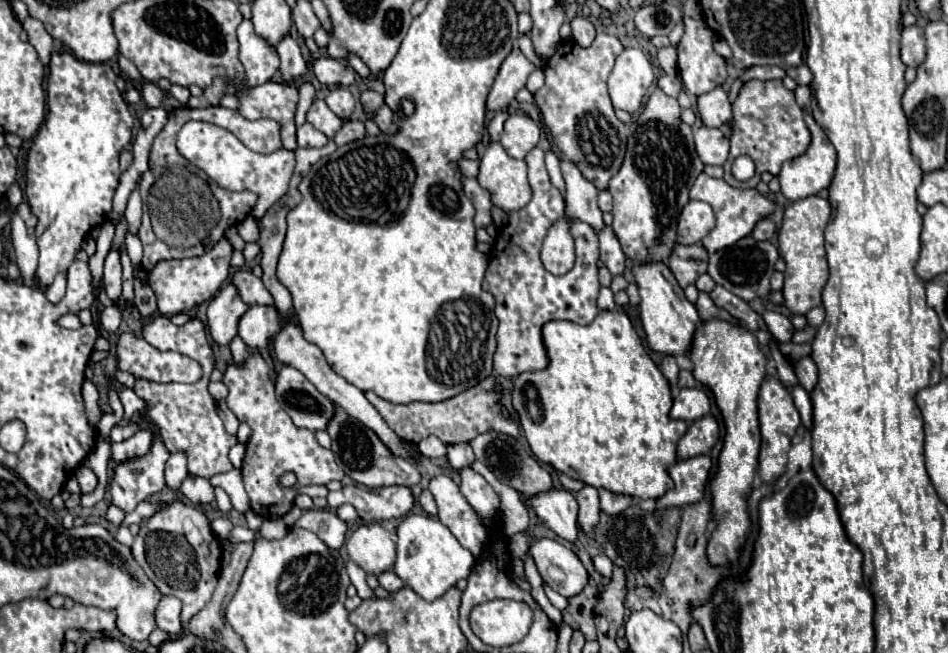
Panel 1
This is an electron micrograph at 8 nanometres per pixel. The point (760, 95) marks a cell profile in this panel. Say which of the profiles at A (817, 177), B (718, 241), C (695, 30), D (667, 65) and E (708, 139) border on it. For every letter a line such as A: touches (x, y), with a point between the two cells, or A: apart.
A: touches (808, 130)
B: touches (735, 186)
C: apart
D: apart
E: touches (728, 151)

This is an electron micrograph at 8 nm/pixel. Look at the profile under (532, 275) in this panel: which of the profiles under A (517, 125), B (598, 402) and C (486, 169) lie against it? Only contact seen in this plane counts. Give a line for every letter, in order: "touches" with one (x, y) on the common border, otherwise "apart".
A: touches (528, 151)
B: touches (544, 343)
C: touches (530, 188)

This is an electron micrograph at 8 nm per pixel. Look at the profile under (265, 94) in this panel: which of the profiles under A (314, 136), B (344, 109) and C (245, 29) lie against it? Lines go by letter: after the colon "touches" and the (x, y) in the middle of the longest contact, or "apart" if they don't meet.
A: touches (295, 138)
B: apart
C: touches (259, 84)

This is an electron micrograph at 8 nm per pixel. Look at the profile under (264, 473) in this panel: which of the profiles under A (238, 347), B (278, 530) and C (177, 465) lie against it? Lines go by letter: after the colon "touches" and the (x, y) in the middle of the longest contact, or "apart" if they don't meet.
A: touches (242, 363)
B: touches (273, 518)
C: apart

